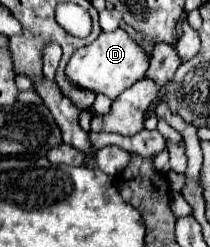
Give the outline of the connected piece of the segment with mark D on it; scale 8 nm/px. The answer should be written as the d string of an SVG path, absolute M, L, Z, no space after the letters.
M117 29L113 33L101 33L93 43L77 49L65 67L65 75L67 81L75 87L83 87L85 91L103 93L109 99L115 99L127 87L143 79L147 67L149 55L123 29Z

